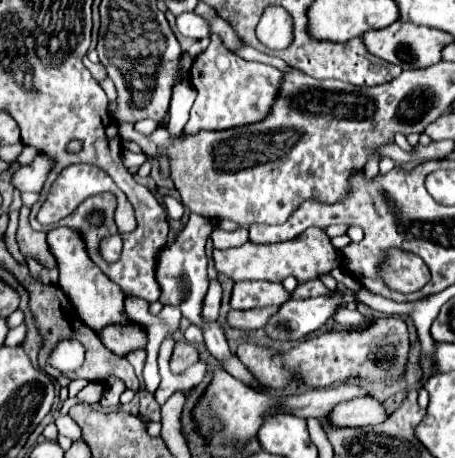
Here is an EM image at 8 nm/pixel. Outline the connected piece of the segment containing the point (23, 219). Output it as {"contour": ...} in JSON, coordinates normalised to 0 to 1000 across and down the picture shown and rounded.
{"contour":[[[48,450],[44,454],[44,489],[40,489],[40,537],[44,550],[53,559],[70,559],[79,563],[97,585],[127,585],[123,563],[114,559],[114,550],[105,546],[105,528],[101,528],[101,511],[97,507],[79,507],[66,489],[62,489],[62,474],[66,454]]]}

